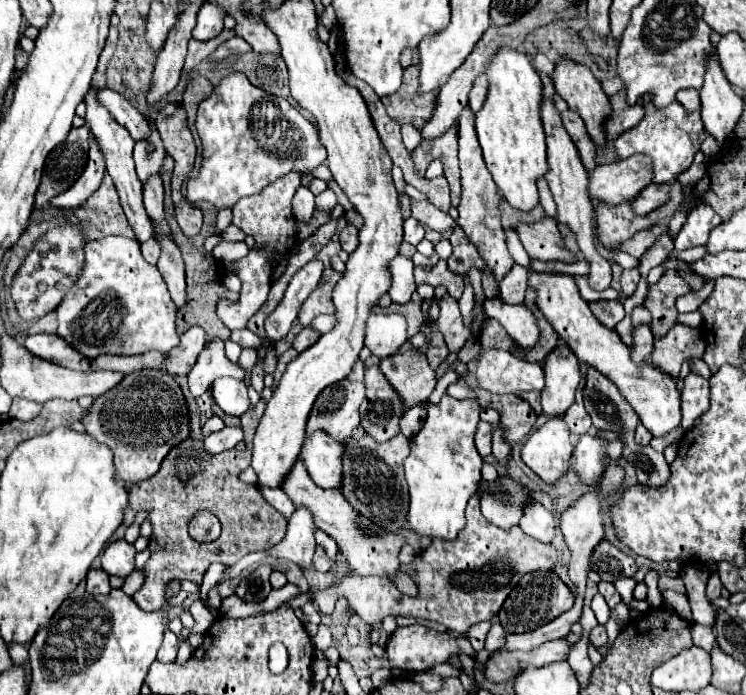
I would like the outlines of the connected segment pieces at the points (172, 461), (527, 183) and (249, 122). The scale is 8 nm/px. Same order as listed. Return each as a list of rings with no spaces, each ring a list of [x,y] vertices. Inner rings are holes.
[[[260,399],[253,410],[240,417],[246,451],[230,449],[220,455],[204,455],[200,441],[186,439],[166,455],[156,475],[130,491],[130,507],[136,513],[148,511],[154,525],[150,537],[152,555],[144,567],[146,583],[132,597],[142,611],[156,611],[164,603],[168,579],[188,575],[188,581],[200,583],[212,563],[236,565],[246,553],[266,551],[284,537],[286,519],[264,501],[260,489],[238,479],[240,471],[250,466],[254,435],[265,408],[266,402]],[[198,511],[222,515],[222,535],[216,541],[200,543],[188,535],[188,523]]]
[[[502,47],[486,69],[490,87],[484,107],[476,113],[476,133],[484,151],[486,167],[506,201],[520,211],[538,205],[536,181],[548,173],[546,139],[540,119],[542,81],[528,55]]]
[[[232,73],[220,81],[220,85],[214,87],[212,95],[204,99],[198,107],[196,117],[196,131],[202,141],[202,167],[198,179],[188,181],[188,201],[210,201],[216,205],[216,209],[234,207],[242,197],[260,193],[268,183],[288,175],[290,171],[296,171],[300,175],[316,169],[326,161],[326,151],[320,145],[318,129],[300,115],[298,109],[294,109],[286,99],[268,95],[266,91],[254,87],[248,83],[248,79],[240,73]]]

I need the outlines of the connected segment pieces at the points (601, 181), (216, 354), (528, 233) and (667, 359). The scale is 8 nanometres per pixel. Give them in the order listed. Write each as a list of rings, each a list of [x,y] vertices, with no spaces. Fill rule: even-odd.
[[[632,155],[614,163],[598,165],[590,173],[588,193],[596,201],[610,205],[632,201],[652,183],[652,161],[646,155]]]
[[[214,339],[208,347],[204,347],[196,365],[188,373],[188,387],[192,397],[200,397],[202,393],[206,393],[216,377],[244,379],[244,369],[228,361],[224,353],[224,341],[220,339]]]
[[[544,217],[538,223],[532,225],[524,225],[520,223],[516,227],[526,253],[532,259],[540,259],[540,261],[564,261],[564,263],[576,263],[576,255],[572,255],[566,245],[564,239],[558,231],[558,225],[554,219]]]
[[[676,325],[662,339],[654,341],[652,361],[658,369],[672,377],[680,375],[680,367],[688,357],[702,358],[706,349],[701,328]]]

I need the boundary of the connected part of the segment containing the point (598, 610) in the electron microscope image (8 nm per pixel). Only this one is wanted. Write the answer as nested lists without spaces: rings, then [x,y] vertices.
[[[600,593],[592,599],[592,611],[594,611],[598,623],[602,623],[602,625],[610,619],[610,609],[608,609],[608,605],[606,605],[606,601],[604,601],[604,597]]]

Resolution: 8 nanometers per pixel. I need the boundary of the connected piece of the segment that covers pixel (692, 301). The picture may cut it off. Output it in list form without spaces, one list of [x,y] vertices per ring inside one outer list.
[[[712,281],[704,283],[702,289],[692,291],[692,293],[688,293],[688,295],[680,297],[680,299],[676,301],[676,309],[678,309],[678,313],[690,313],[690,311],[696,311],[696,309],[700,307],[700,303],[702,303],[710,293],[712,293]]]

